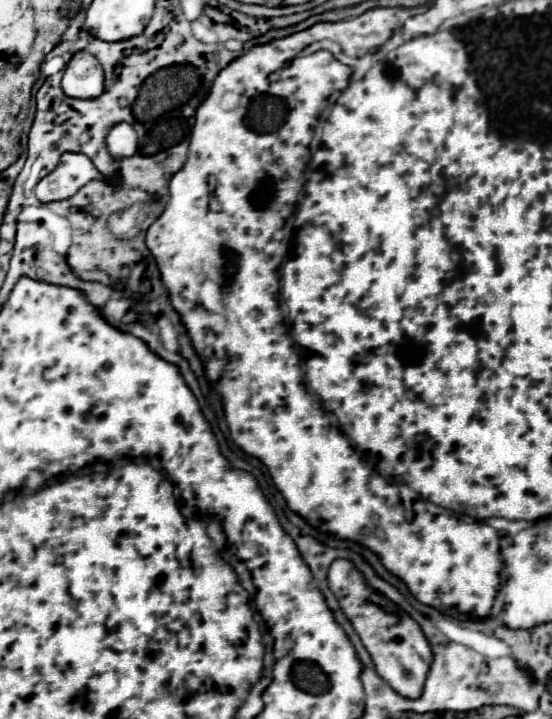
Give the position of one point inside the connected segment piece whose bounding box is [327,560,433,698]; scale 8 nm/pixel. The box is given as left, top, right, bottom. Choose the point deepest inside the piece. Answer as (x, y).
(394, 640)

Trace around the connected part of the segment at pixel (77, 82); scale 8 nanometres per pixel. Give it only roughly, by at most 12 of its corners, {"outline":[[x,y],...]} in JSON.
{"outline":[[75,52],[61,88],[67,96],[93,98],[105,90],[99,60]]}

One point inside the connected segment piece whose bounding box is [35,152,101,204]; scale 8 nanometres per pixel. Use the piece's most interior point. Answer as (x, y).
(74, 170)

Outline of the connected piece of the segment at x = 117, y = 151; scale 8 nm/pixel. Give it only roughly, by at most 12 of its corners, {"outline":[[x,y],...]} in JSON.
{"outline":[[115,124],[105,142],[113,160],[138,151],[131,124]]}

